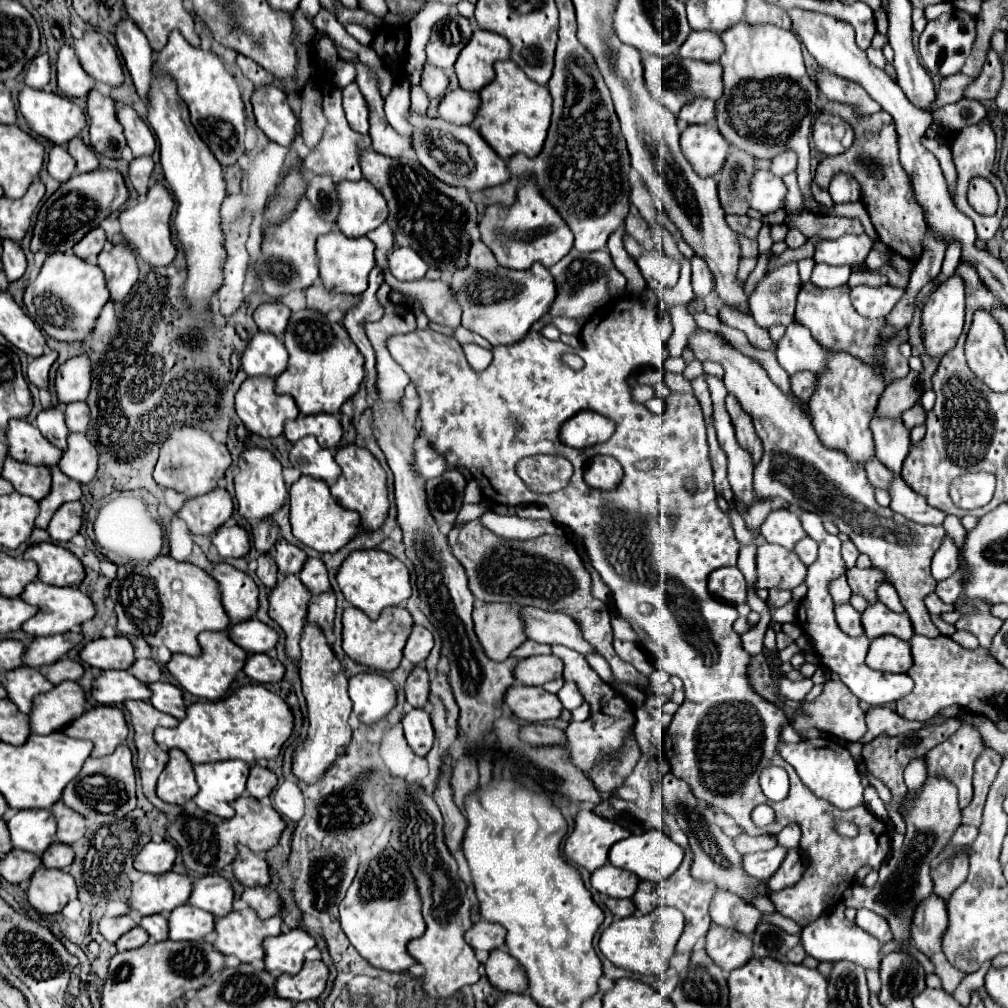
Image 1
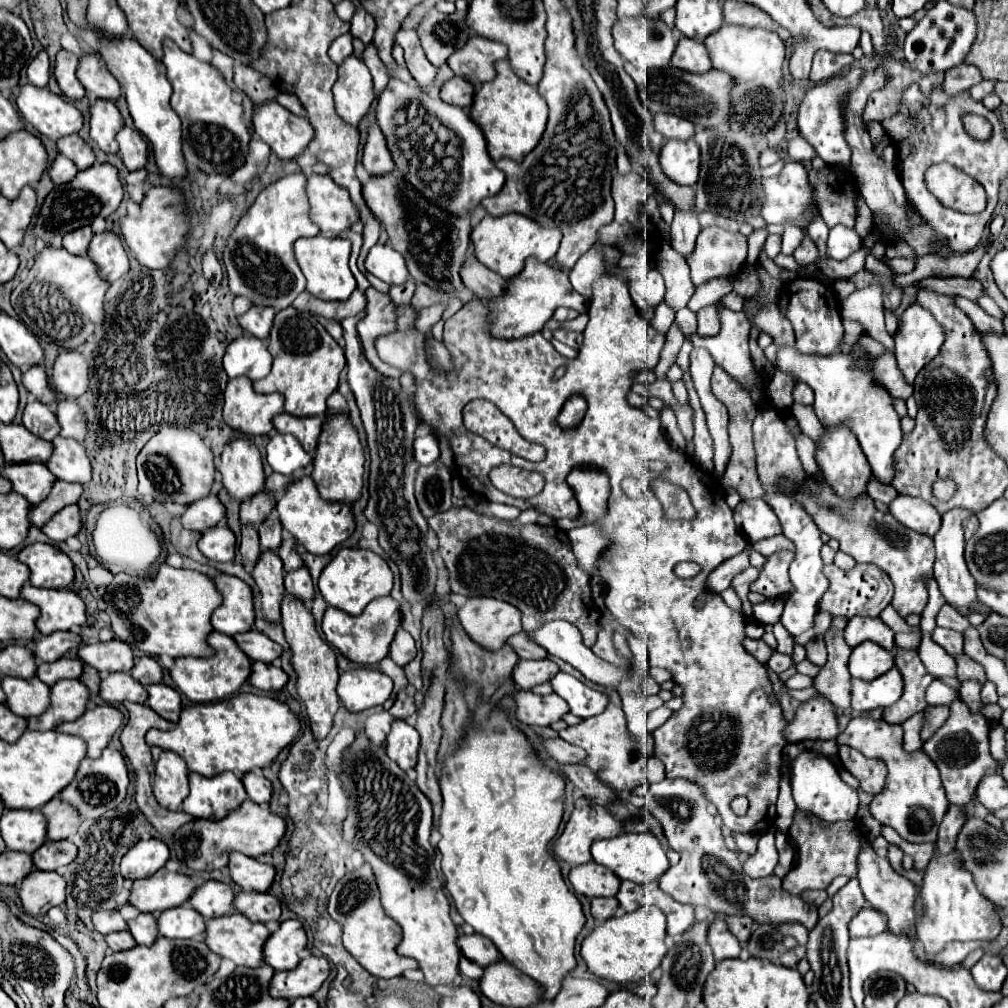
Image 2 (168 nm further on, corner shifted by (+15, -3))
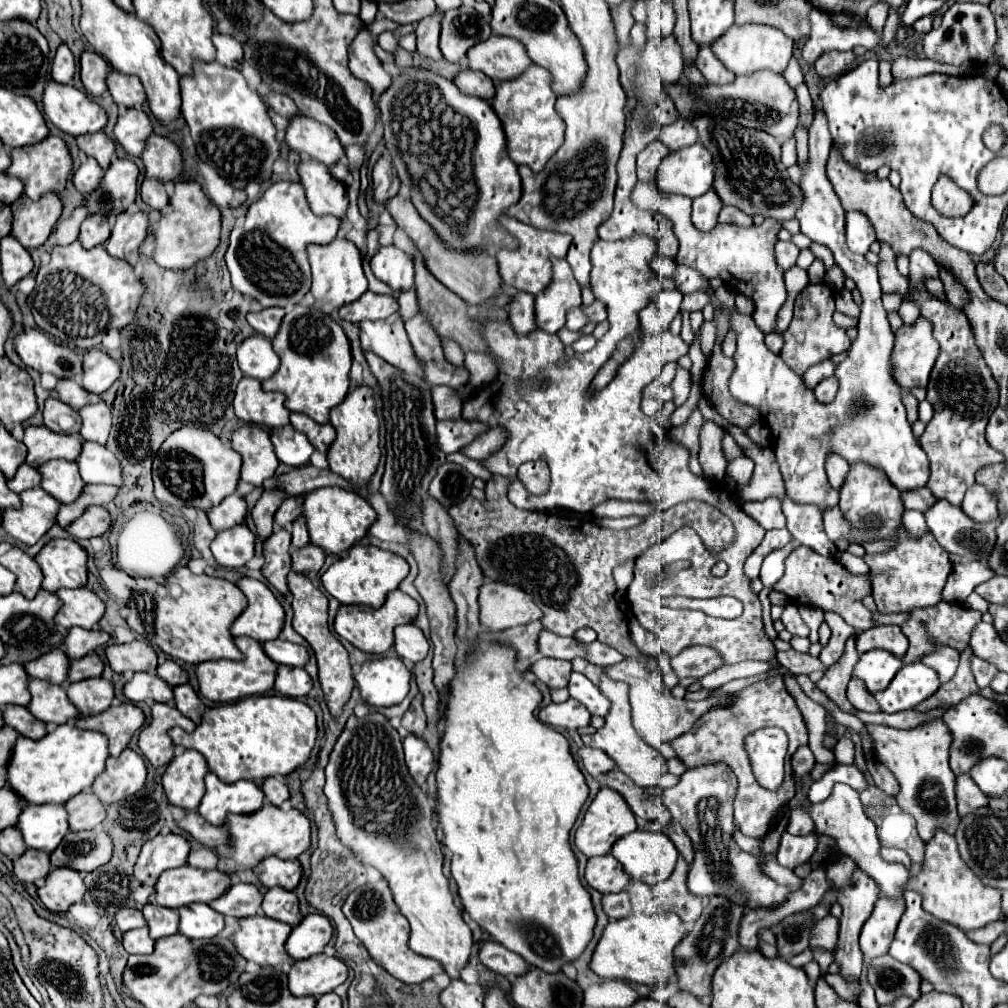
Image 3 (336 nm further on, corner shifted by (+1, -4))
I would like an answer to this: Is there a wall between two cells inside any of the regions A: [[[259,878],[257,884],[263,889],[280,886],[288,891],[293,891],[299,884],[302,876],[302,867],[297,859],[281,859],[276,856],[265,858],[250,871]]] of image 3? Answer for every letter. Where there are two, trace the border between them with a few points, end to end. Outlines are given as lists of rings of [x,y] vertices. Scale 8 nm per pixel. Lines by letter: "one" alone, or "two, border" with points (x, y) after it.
A: one

